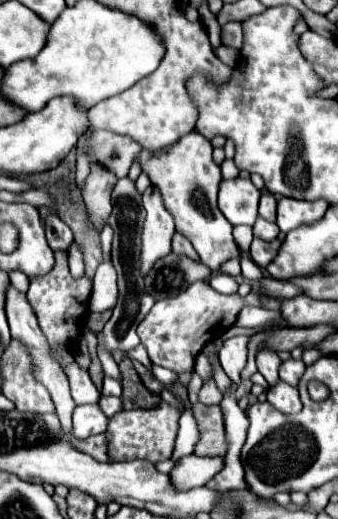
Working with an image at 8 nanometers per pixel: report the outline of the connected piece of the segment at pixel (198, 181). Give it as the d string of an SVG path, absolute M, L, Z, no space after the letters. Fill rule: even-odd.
M188 132L180 136L178 142L170 144L170 148L162 154L142 148L134 162L142 166L142 172L150 178L152 186L160 190L164 208L174 216L176 232L184 234L192 242L202 264L206 264L210 270L220 268L222 262L240 254L232 238L232 224L216 206L216 194L222 176L220 166L212 160L212 144L208 138L198 132Z

